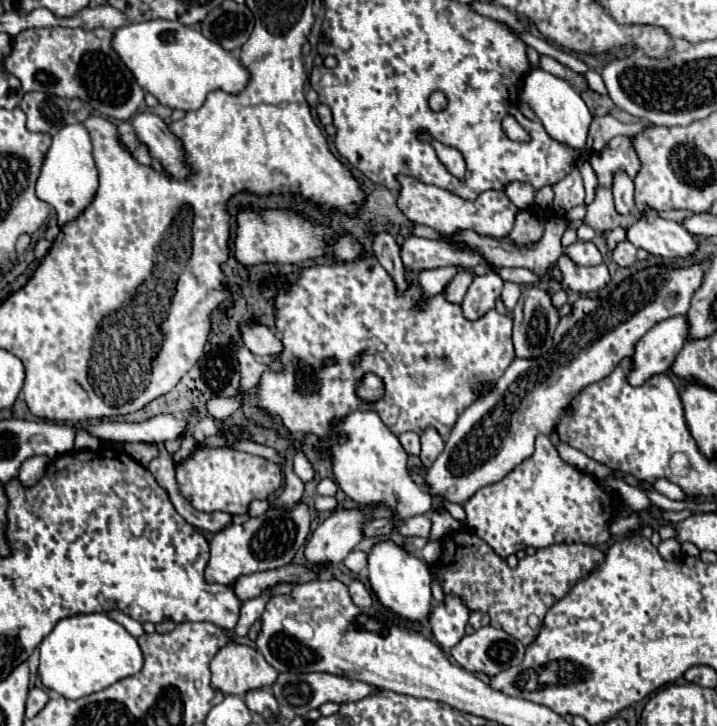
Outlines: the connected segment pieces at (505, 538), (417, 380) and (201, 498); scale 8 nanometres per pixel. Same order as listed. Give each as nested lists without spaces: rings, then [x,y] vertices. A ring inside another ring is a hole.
[[[538,435],[538,439],[536,439],[536,451],[534,451],[534,455],[530,457],[530,459],[526,459],[526,461],[522,461],[518,467],[514,467],[514,471],[510,471],[510,475],[506,475],[502,481],[498,481],[498,483],[492,483],[492,485],[486,485],[486,487],[482,487],[470,501],[468,501],[468,509],[466,509],[466,505],[464,505],[464,511],[466,511],[466,523],[468,523],[468,527],[480,537],[480,539],[484,539],[500,557],[508,557],[508,555],[512,555],[512,553],[516,553],[516,551],[524,551],[526,547],[536,547],[536,549],[542,549],[542,547],[550,547],[550,545],[558,545],[558,543],[586,543],[586,545],[602,545],[602,543],[606,543],[612,535],[610,535],[610,521],[614,519],[614,515],[616,515],[616,511],[618,511],[618,507],[622,505],[622,499],[620,499],[620,495],[616,493],[616,491],[608,491],[606,487],[602,487],[600,485],[600,481],[594,477],[594,475],[588,475],[588,473],[584,473],[584,471],[580,471],[580,469],[576,469],[576,467],[572,467],[572,465],[568,465],[566,461],[562,461],[560,459],[560,455],[558,455],[558,451],[556,451],[556,447],[550,443],[550,439],[546,437],[546,435]]]
[[[368,257],[368,259],[360,259],[360,261],[354,261],[354,263],[342,263],[342,265],[310,265],[310,267],[302,267],[298,271],[298,277],[296,281],[292,281],[290,285],[278,289],[278,293],[272,297],[272,303],[274,303],[274,329],[276,333],[282,335],[282,345],[284,345],[284,351],[278,355],[278,357],[272,357],[272,361],[280,363],[280,369],[272,369],[268,367],[260,381],[258,381],[258,387],[256,387],[256,399],[258,399],[258,407],[264,409],[270,417],[278,417],[280,423],[292,433],[292,435],[316,435],[322,443],[330,443],[334,439],[334,425],[340,423],[342,419],[346,419],[346,415],[350,411],[358,411],[358,409],[366,409],[366,411],[378,411],[378,415],[382,417],[382,421],[386,423],[386,427],[390,427],[390,431],[394,431],[394,435],[400,435],[400,433],[406,433],[406,431],[414,431],[418,435],[422,435],[422,431],[426,427],[434,427],[442,437],[446,437],[456,419],[464,413],[464,409],[468,405],[472,405],[478,395],[476,395],[476,385],[492,385],[494,381],[498,381],[502,377],[502,373],[506,371],[506,367],[512,363],[512,351],[514,351],[514,345],[512,345],[512,317],[508,315],[500,315],[498,311],[488,311],[484,317],[476,319],[476,321],[470,321],[464,317],[462,313],[462,307],[456,305],[456,303],[448,303],[444,293],[438,293],[434,297],[430,297],[428,301],[422,299],[422,287],[416,279],[416,271],[408,271],[406,269],[406,291],[398,291],[396,289],[396,283],[394,279],[390,279],[390,275],[386,273],[386,269],[378,263],[376,257]],[[326,359],[334,359],[332,365],[326,365],[324,361]],[[366,373],[374,373],[382,379],[384,383],[384,397],[380,397],[378,401],[362,401],[358,395],[356,395],[356,387],[362,383],[362,377]]]
[[[198,447],[184,463],[180,463],[176,467],[176,481],[178,481],[178,489],[180,495],[184,499],[188,499],[192,503],[194,509],[198,511],[224,511],[230,515],[242,515],[248,513],[248,505],[254,499],[268,499],[268,495],[272,495],[280,485],[282,485],[282,471],[276,463],[258,457],[258,455],[250,455],[244,451],[234,451],[234,449],[206,449],[206,447]]]

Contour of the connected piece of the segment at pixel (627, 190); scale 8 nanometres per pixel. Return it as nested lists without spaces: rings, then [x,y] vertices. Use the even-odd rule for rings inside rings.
[[[618,171],[612,179],[612,193],[614,193],[614,203],[616,211],[620,215],[628,215],[634,209],[634,181],[626,171]]]

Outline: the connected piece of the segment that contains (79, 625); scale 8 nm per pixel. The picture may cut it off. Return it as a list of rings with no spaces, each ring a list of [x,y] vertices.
[[[82,613],[60,619],[38,649],[38,673],[44,687],[66,699],[80,699],[102,691],[128,675],[136,675],[144,663],[138,641],[106,613]]]

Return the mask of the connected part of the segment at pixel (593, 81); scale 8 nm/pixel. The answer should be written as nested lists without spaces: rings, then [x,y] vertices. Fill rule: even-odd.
[[[588,71],[588,73],[586,73],[586,79],[588,79],[592,91],[596,91],[596,93],[600,93],[600,95],[606,95],[606,87],[604,87],[604,83],[602,83],[602,77],[600,77],[596,71]]]

